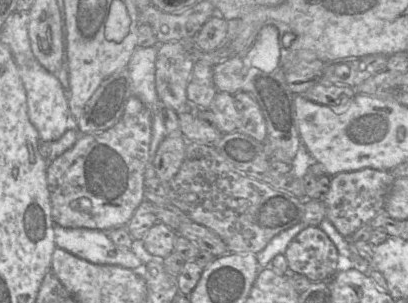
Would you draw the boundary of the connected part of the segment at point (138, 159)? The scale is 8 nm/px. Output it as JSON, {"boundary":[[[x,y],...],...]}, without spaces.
{"boundary":[[[143,109],[133,116],[122,116],[122,118],[111,128],[99,133],[82,134],[76,143],[63,154],[53,160],[47,167],[47,184],[50,193],[53,222],[64,228],[88,228],[108,231],[113,228],[127,227],[129,220],[144,198],[144,173],[150,160],[150,143],[152,138],[152,117],[150,111]]]}

